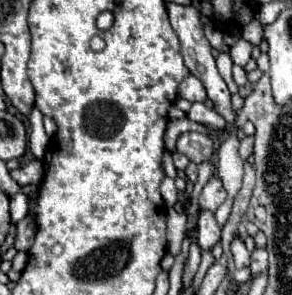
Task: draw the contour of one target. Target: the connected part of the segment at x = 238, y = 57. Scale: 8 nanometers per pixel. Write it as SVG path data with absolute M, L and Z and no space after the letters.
M239 39L231 48L230 48L230 57L232 62L235 65L240 65L241 67L245 66L245 63L251 59L251 45L243 39Z

